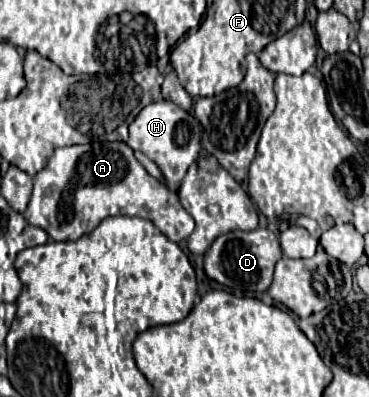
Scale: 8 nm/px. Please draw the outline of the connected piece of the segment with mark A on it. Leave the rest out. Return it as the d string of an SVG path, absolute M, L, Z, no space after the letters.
M121 141L55 149L47 167L35 175L33 195L23 213L27 223L41 227L55 241L75 241L111 215L139 215L149 219L175 243L187 239L195 229L195 221L181 207L177 193L151 177L135 159L133 149Z

